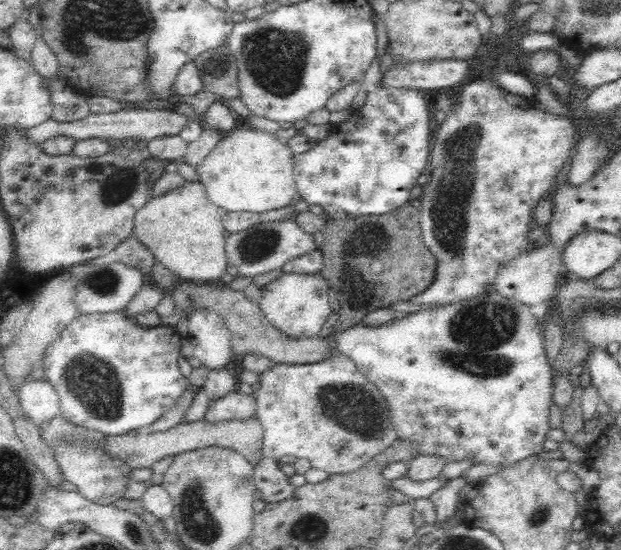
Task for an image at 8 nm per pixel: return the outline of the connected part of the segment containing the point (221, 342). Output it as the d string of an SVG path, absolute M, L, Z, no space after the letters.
M200 308L190 312L187 319L187 340L193 345L193 357L212 370L224 368L233 361L230 332L222 316Z

